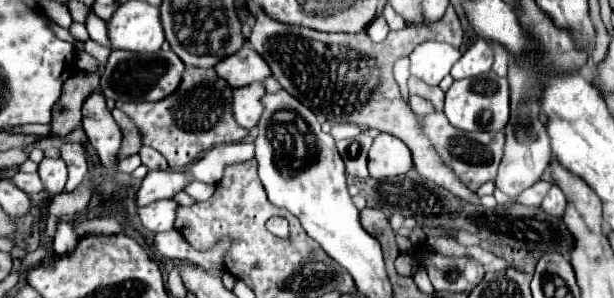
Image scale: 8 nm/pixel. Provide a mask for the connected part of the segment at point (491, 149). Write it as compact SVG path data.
M434 112L424 118L420 116L420 120L424 124L426 136L432 140L440 158L460 176L460 180L464 180L464 184L468 184L468 188L476 190L480 184L496 178L496 170L502 160L504 140L506 140L506 134L502 130L500 132L460 132L448 122L444 112Z

